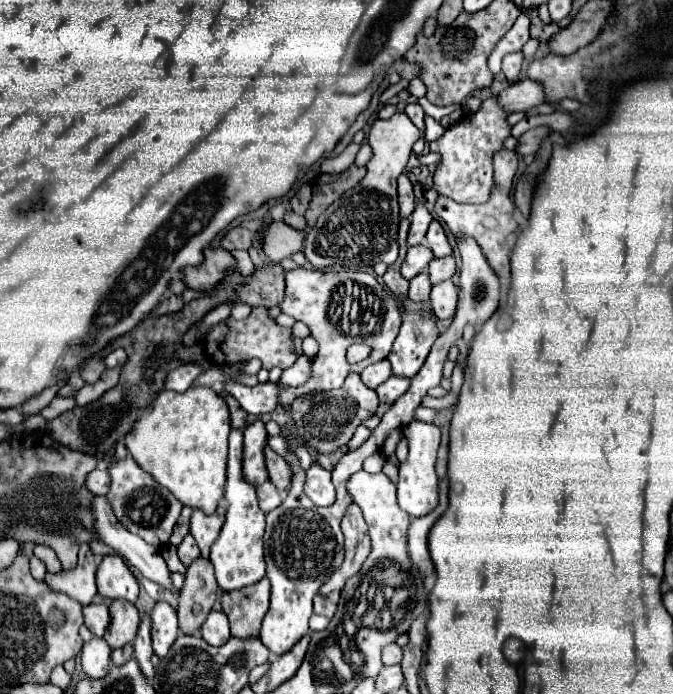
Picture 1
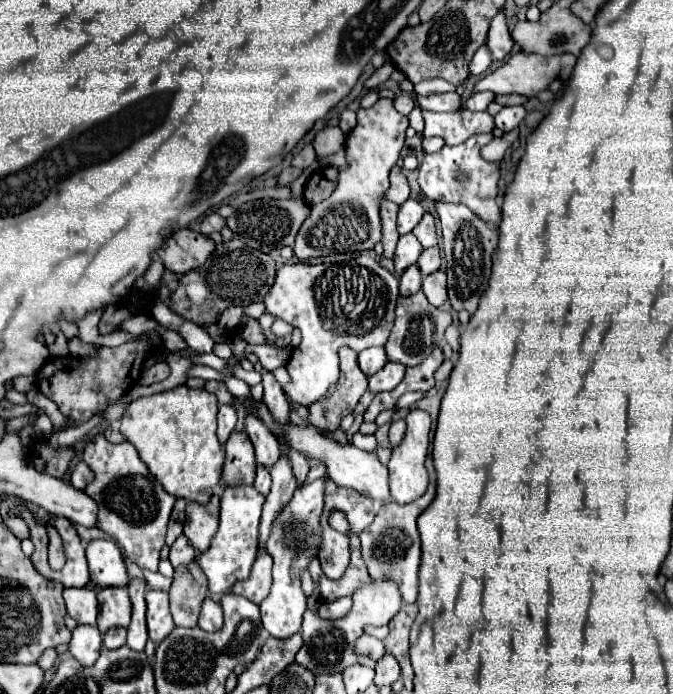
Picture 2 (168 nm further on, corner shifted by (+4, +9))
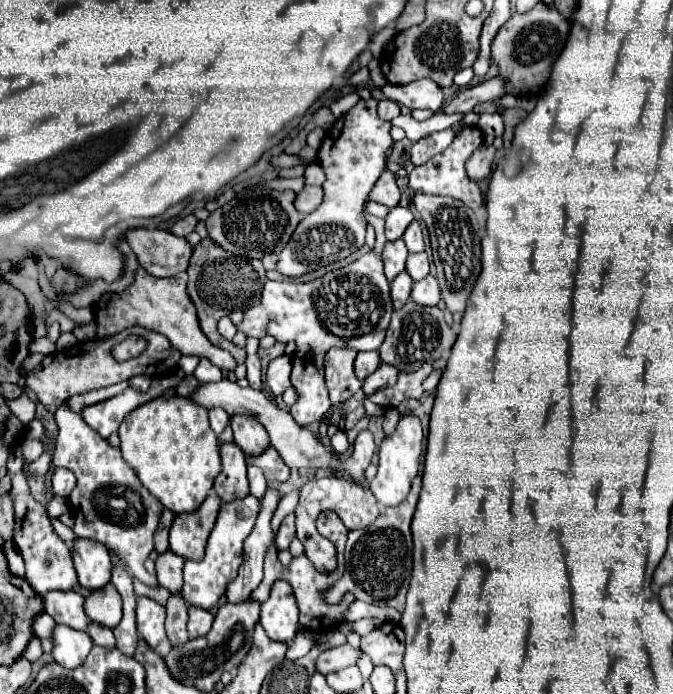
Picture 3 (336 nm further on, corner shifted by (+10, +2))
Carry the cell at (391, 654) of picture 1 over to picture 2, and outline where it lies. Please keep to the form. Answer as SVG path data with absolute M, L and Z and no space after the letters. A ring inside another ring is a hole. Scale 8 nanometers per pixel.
M361 636L355 640L355 654L363 654L363 656L369 656L373 660L379 660L385 656L383 642L373 638L373 636Z

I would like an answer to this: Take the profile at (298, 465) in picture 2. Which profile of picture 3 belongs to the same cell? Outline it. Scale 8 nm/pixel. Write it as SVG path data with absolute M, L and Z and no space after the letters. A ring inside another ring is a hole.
M273 447L265 449L265 453L261 453L259 457L247 457L247 463L263 469L267 481L287 481L291 477L289 467L283 463L283 459Z

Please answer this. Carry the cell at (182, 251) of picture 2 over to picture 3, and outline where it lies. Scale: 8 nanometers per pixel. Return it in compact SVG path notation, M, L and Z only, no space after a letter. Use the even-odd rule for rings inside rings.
M129 229L127 243L155 277L175 277L189 267L193 247L185 237L177 237L165 229Z

